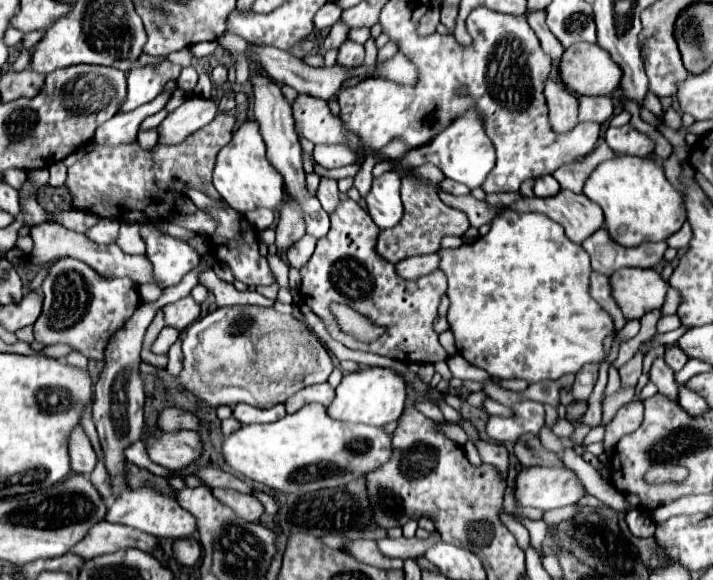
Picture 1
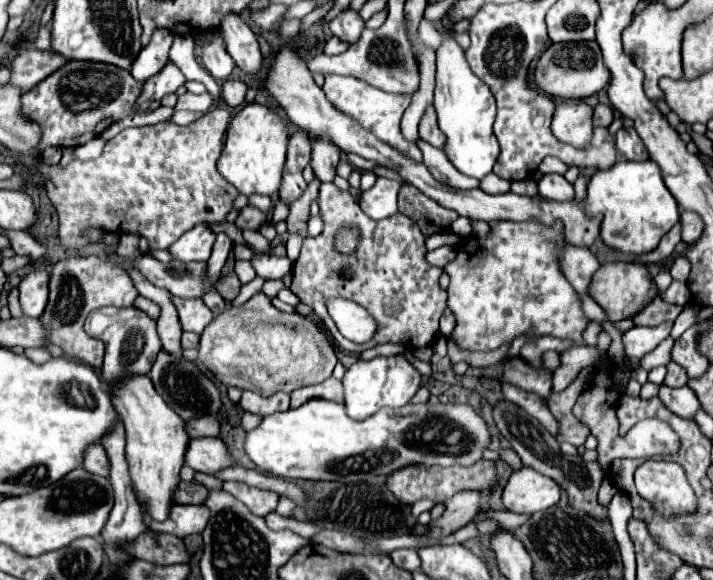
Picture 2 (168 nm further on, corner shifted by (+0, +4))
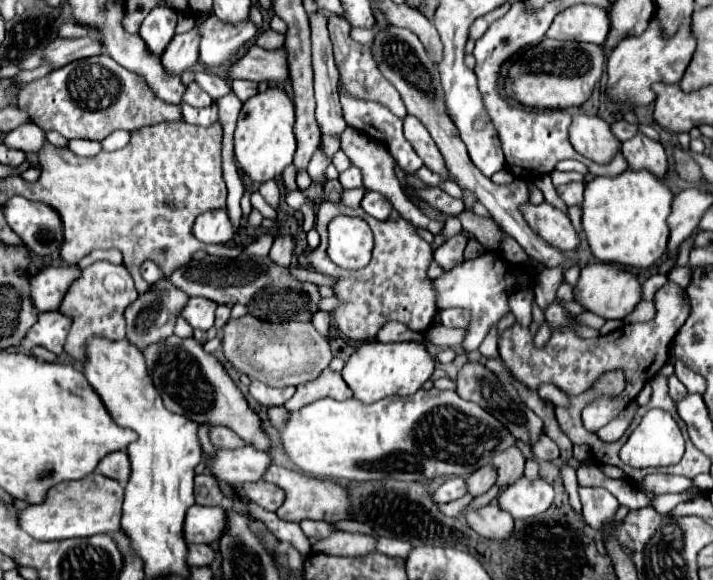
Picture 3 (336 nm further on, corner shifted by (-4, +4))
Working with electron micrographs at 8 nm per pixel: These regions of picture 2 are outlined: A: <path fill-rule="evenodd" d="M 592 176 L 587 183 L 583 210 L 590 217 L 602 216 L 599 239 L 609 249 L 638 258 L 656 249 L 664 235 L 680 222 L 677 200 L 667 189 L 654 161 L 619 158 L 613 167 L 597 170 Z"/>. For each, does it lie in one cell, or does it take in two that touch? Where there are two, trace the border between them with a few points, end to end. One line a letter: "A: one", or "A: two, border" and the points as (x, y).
A: one

